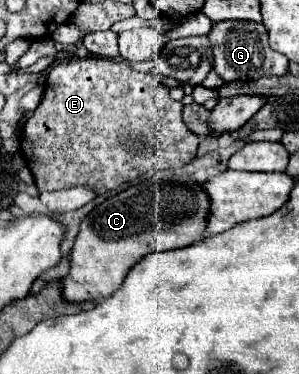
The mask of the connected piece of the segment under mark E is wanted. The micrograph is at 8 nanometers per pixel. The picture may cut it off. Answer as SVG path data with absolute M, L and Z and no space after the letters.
M78 58L54 64L46 78L40 106L24 124L20 140L28 168L40 192L86 186L96 194L118 188L148 170L176 170L194 160L200 138L184 124L182 104L172 100L168 88L148 72L138 72L126 60Z

